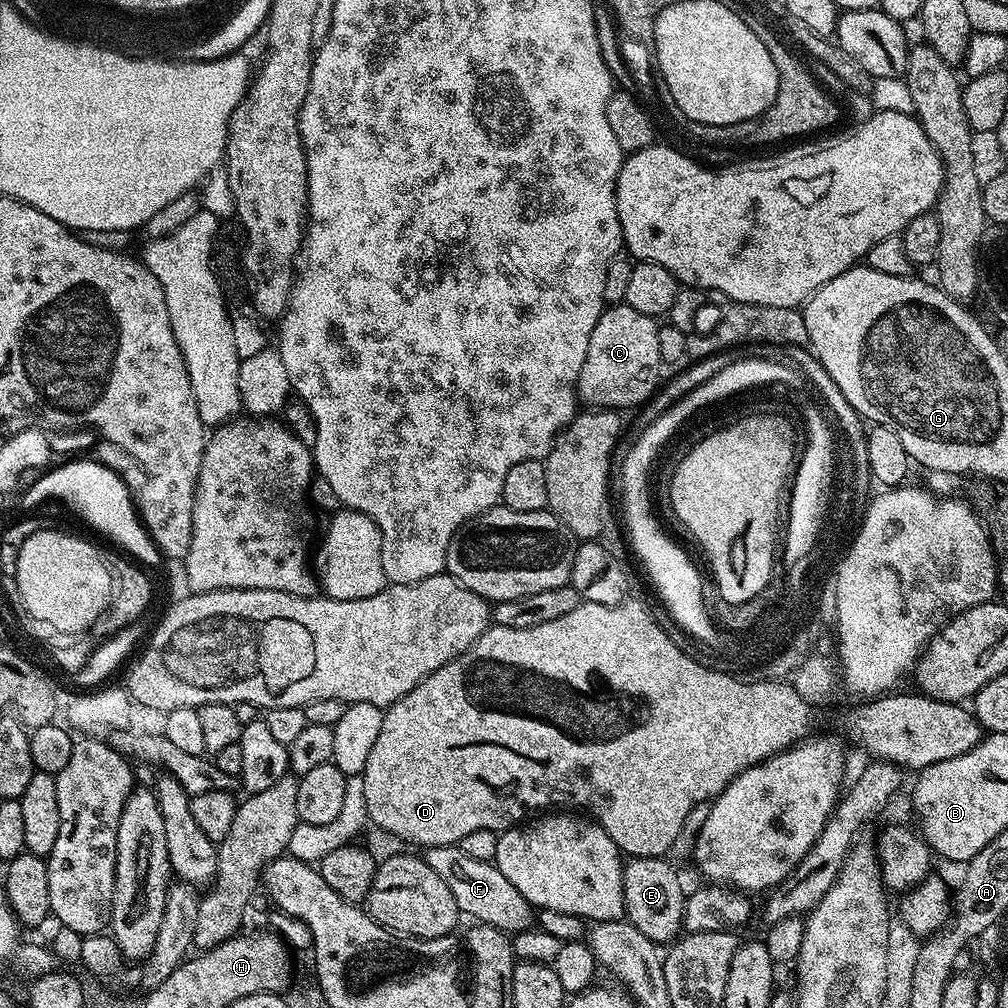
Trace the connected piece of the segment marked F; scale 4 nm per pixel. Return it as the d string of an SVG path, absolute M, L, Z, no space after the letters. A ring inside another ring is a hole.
M454 844L434 846L423 853L424 861L450 886L450 894L454 894L454 902L461 913L473 916L473 921L489 924L498 930L515 934L533 927L534 909L514 885L496 868L495 863L477 862L476 859L462 854L460 847Z

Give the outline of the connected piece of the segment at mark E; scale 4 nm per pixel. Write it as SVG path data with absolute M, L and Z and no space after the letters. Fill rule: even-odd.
M633 856L625 863L622 874L626 920L657 946L675 941L684 927L686 888L680 885L680 876L670 861L663 856Z

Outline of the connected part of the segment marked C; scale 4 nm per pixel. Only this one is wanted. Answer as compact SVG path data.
M621 302L605 307L598 318L598 326L594 326L594 334L590 334L586 362L582 362L582 374L578 374L576 395L579 403L596 410L625 410L651 400L661 383L659 329L660 324L653 317L638 314L629 304Z

